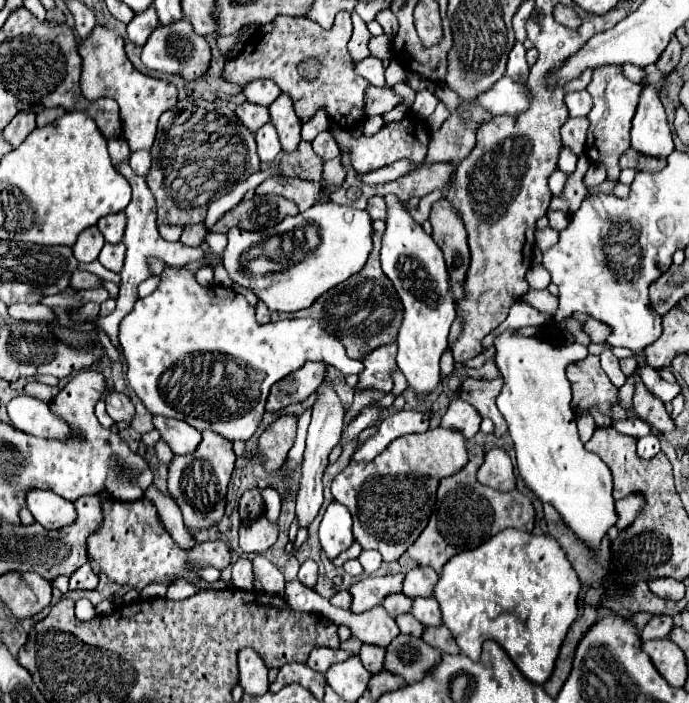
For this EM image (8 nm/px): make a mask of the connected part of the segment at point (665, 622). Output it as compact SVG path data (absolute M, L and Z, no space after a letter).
M655 615L641 631L641 637L643 641L649 641L649 639L665 639L669 637L673 629L673 617L669 615Z

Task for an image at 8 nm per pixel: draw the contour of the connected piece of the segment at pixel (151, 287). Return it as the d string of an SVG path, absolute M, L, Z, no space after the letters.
M151 276L139 285L139 297L150 295L158 286L160 276Z

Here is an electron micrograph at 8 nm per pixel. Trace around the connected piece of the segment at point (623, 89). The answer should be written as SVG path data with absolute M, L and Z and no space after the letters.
M605 65L593 71L593 79L587 85L587 93L593 97L593 109L589 113L589 145L587 145L587 157L599 165L603 165L607 169L607 181L617 181L619 179L619 157L625 149L631 147L631 139L629 139L629 131L631 131L631 119L635 115L637 109L637 101L639 101L639 93L641 93L641 85L639 83L631 83L629 79L623 77L621 67L619 65Z

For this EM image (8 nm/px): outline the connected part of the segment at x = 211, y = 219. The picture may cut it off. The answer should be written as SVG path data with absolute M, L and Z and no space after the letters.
M275 167L267 169L267 171L259 171L255 175L251 175L247 181L243 181L241 185L237 185L235 189L231 189L229 193L217 198L217 200L209 204L210 208L207 212L207 218L203 221L206 227L210 230L213 225L228 211L235 208L242 200L244 194L249 189L255 189L263 179L267 179L269 175L279 173Z

